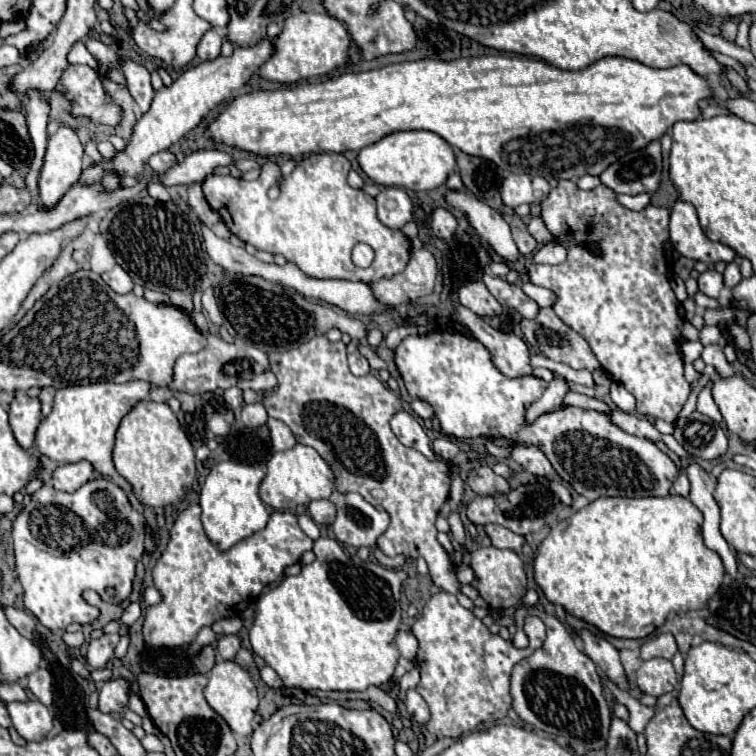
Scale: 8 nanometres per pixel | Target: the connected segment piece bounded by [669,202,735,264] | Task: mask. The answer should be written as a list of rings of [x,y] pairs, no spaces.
[[[677,202],[671,210],[671,222],[669,222],[669,232],[671,232],[671,244],[673,248],[693,260],[701,260],[705,264],[713,262],[733,262],[735,250],[709,240],[697,220],[697,212],[691,204],[687,202]]]

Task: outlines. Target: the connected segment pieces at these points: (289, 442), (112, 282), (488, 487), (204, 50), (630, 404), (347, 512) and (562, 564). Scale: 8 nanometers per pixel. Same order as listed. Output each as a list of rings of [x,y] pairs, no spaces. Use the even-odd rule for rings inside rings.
[[[269,418],[267,426],[269,426],[269,434],[271,434],[271,444],[275,450],[287,450],[287,448],[293,448],[297,444],[295,436],[281,420]]]
[[[115,266],[111,272],[105,272],[105,274],[103,274],[103,280],[105,280],[115,292],[119,292],[119,294],[129,294],[129,292],[133,290],[133,280],[131,280],[131,276],[129,276],[123,268],[119,268],[119,266]]]
[[[481,464],[467,474],[467,484],[477,494],[491,494],[491,492],[507,492],[509,484],[505,478],[497,476],[491,466]]]
[[[207,30],[205,36],[201,38],[199,46],[197,46],[197,56],[201,60],[217,58],[221,54],[221,42],[223,42],[223,38],[215,30]]]
[[[615,382],[611,384],[611,400],[619,410],[635,414],[635,398],[621,384],[615,384]]]
[[[333,492],[329,500],[337,506],[337,518],[333,522],[335,538],[355,548],[375,548],[377,538],[389,526],[389,514],[385,510],[377,510],[355,492]]]
[[[683,496],[599,498],[551,528],[535,554],[535,582],[551,604],[563,606],[607,636],[647,638],[671,612],[705,608],[723,582],[723,562],[703,544],[701,522],[701,512]]]

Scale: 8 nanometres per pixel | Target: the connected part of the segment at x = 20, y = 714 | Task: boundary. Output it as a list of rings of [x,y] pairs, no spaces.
[[[29,698],[27,702],[9,702],[7,710],[13,726],[27,742],[43,740],[53,728],[53,716],[49,708],[35,698]]]

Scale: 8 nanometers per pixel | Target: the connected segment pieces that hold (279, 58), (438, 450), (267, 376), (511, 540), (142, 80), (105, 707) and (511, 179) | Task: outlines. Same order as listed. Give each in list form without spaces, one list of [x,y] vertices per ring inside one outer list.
[[[301,12],[285,20],[285,28],[275,38],[275,54],[259,68],[261,78],[279,84],[295,84],[307,78],[319,78],[349,62],[351,36],[345,24],[329,14]]]
[[[441,436],[441,438],[435,438],[435,440],[433,440],[433,452],[435,452],[441,460],[449,462],[449,460],[459,452],[459,446],[457,446],[453,440],[449,440],[447,436]]]
[[[265,372],[263,376],[255,376],[255,380],[239,382],[237,386],[239,386],[241,390],[245,390],[245,388],[251,388],[251,390],[269,390],[269,388],[273,388],[275,384],[277,384],[275,376],[273,376],[271,372]]]
[[[487,524],[485,526],[485,534],[491,538],[491,544],[495,548],[509,548],[509,550],[519,552],[521,546],[523,546],[523,542],[525,542],[523,536],[511,532],[509,528],[503,528],[499,524]]]
[[[125,60],[121,64],[121,70],[123,70],[123,76],[127,80],[127,88],[133,96],[133,100],[139,104],[141,112],[147,112],[147,108],[151,106],[151,100],[153,100],[153,86],[151,86],[151,74],[147,72],[145,66],[133,62],[133,60]]]
[[[111,678],[99,690],[99,710],[101,712],[119,712],[129,702],[131,684],[125,678]]]
[[[509,174],[501,186],[503,204],[509,208],[517,208],[519,204],[533,204],[547,198],[549,184],[543,176],[529,174]]]

